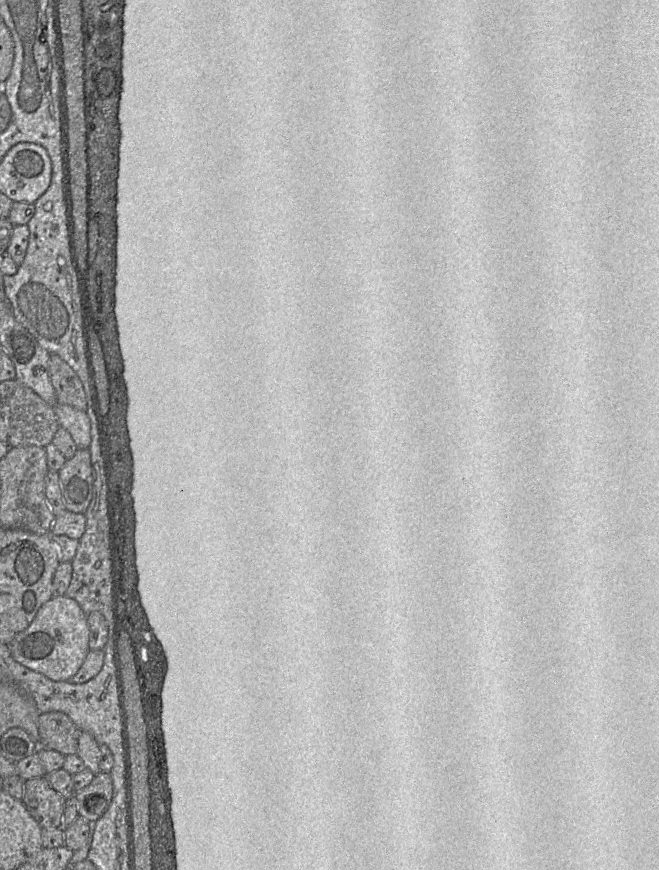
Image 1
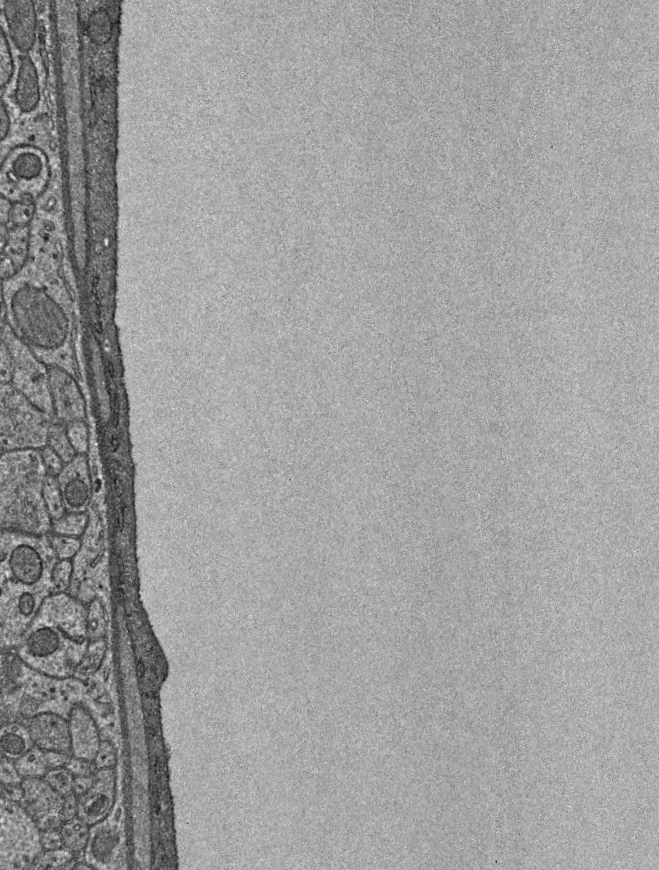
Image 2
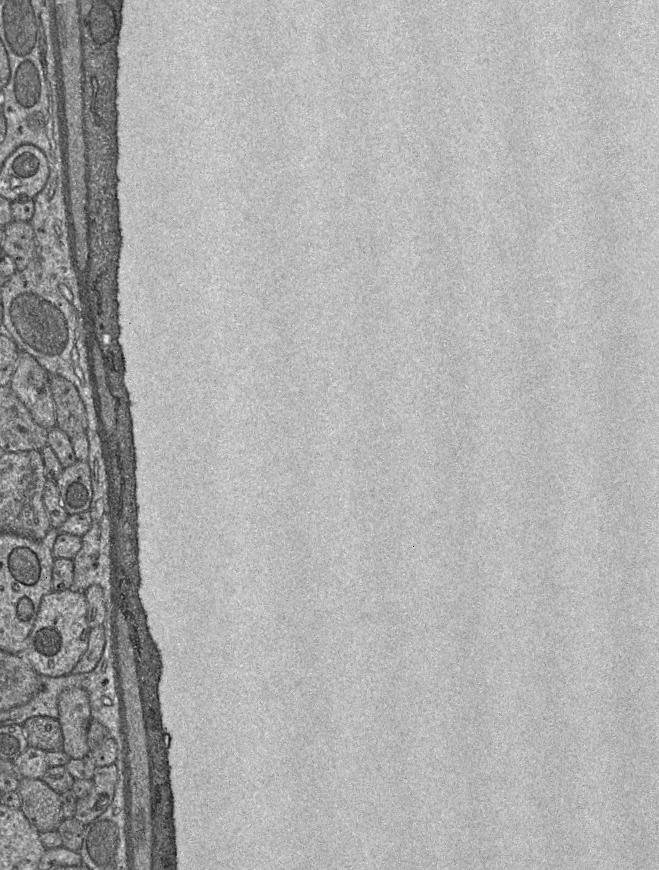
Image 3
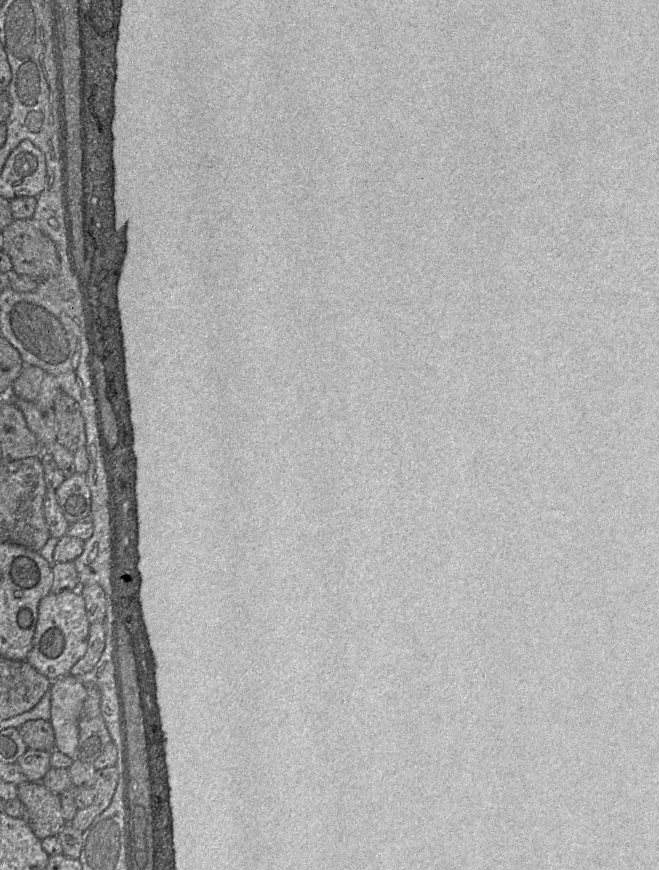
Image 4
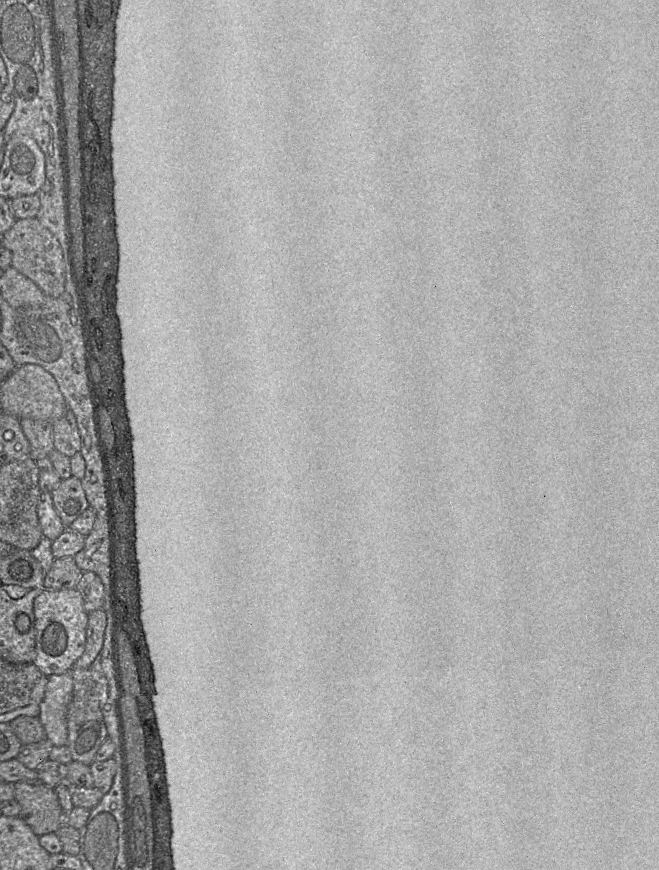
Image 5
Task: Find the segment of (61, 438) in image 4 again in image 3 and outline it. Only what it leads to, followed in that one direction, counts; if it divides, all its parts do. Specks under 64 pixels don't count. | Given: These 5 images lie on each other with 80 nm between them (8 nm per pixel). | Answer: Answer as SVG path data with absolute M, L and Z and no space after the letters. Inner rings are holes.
M50 375L50 389L55 403L56 426L70 438L85 433L86 412L74 384L61 376Z

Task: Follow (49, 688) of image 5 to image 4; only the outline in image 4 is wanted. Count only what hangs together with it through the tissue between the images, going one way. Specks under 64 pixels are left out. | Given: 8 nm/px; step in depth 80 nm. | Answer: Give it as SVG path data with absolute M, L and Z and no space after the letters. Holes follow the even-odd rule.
M73 675L51 683L51 715L49 721L55 733L55 749L76 759L79 738L79 718L87 696L86 687Z

